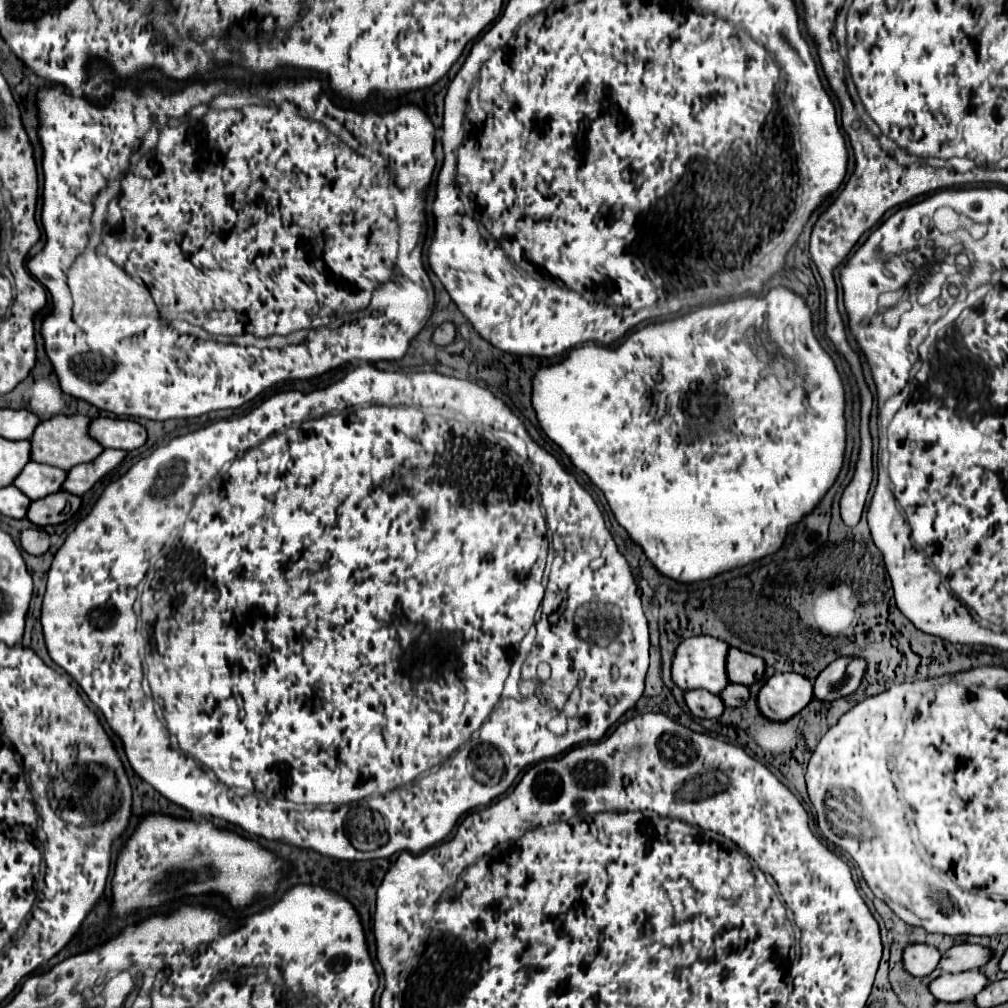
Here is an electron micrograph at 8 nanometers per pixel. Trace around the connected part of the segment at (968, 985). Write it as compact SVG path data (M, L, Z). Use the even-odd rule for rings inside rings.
M959 972L959 974L941 974L937 980L931 982L929 990L937 1000L943 1002L961 1002L961 1000L975 1000L975 996L989 984L989 978L979 972Z

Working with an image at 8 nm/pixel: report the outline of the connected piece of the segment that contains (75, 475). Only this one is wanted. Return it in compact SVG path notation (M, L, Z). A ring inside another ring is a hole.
M105 450L93 462L75 466L67 474L63 490L77 494L77 496L85 494L87 490L91 490L95 486L95 482L99 482L105 474L109 474L113 468L117 468L125 456L127 456L127 450Z

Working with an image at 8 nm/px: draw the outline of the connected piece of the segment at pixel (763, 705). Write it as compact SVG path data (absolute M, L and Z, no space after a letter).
M787 672L773 674L757 696L763 716L769 720L789 720L813 700L813 682L807 676Z

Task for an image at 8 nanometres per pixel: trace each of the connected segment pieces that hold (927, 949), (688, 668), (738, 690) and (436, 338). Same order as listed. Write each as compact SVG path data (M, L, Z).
M913 944L907 946L903 952L905 970L913 976L929 976L941 960L941 952L927 944Z
M693 636L683 640L677 646L675 658L673 658L673 682L683 688L683 690L695 690L695 688L705 688L713 694L719 694L727 684L727 670L725 670L725 660L727 660L727 650L729 644L725 640L713 638L713 636Z
M729 684L719 696L723 698L723 702L725 702L727 708L743 706L749 700L749 688L741 686L741 684Z
M443 322L435 334L433 334L433 342L439 346L447 346L455 340L455 324L453 322Z

